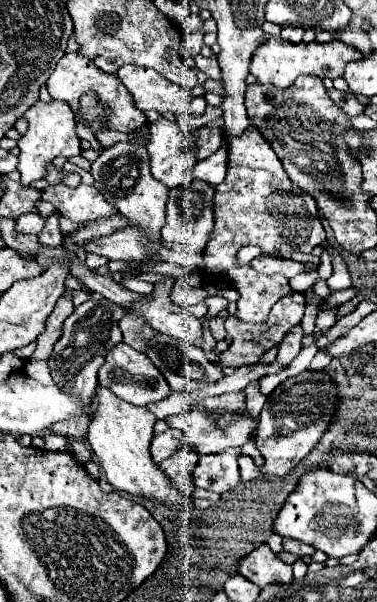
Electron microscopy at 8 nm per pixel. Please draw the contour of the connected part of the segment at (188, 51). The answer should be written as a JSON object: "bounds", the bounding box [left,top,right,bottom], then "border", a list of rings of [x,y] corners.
{"bounds":[181,32,204,57],"border":[[[194,32],[186,37],[181,46],[181,56],[195,57],[200,54],[202,47],[204,46],[204,34],[201,32]]]}

